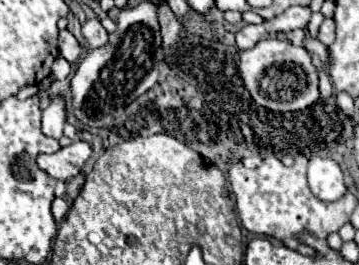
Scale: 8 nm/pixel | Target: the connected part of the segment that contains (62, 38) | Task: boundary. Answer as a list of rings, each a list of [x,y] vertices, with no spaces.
[[[67,29],[59,31],[59,53],[63,59],[67,59],[69,63],[77,63],[79,57],[81,57],[81,45],[79,41],[75,39],[73,33],[69,33]]]

